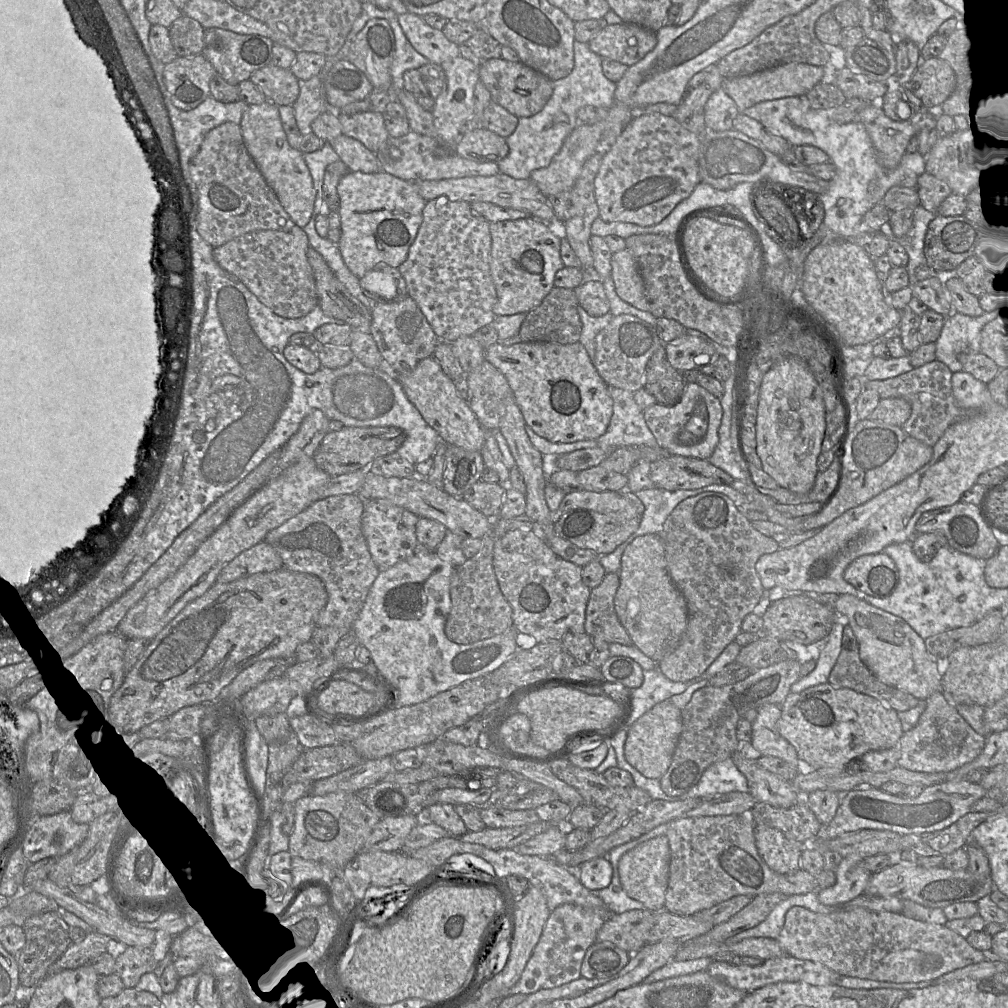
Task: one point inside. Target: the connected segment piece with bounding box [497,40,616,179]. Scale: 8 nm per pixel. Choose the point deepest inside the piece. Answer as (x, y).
(537, 139)

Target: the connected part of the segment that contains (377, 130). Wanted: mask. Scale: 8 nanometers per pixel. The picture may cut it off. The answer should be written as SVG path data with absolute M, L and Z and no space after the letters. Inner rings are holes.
M373 111L354 114L337 113L342 134L360 141L376 153L389 137L385 127L385 114Z

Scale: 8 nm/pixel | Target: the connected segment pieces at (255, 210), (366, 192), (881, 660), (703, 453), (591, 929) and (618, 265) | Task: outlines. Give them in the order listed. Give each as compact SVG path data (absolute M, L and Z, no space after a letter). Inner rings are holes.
M225 122L210 130L198 153L191 160L190 174L198 192L197 230L200 236L213 248L220 247L250 232L259 230L288 231L296 225L249 155L240 124Z
M382 170L372 173L348 171L340 179L337 192L341 221L338 247L349 270L361 279L377 265L398 268L406 260L415 240L426 204L414 183Z
M838 595L834 602L838 616L846 616L859 644L859 655L871 673L883 684L926 700L941 689L943 666L926 650L925 641L902 618L873 607L850 595Z
M697 382L686 384L683 395L675 405L655 403L643 410L643 416L657 444L671 455L708 460L718 444L718 429L722 419L720 399Z
M563 904L554 909L545 924L539 942L519 981L509 990L509 995L529 995L541 989L559 987L576 980L588 948L597 940L597 934L612 913L597 913L576 904Z
M626 248L612 254L611 276L618 296L642 311L649 311L646 290L637 263Z

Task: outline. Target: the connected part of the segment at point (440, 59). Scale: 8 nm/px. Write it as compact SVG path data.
M406 12L398 16L398 21L413 48L430 62L441 65L460 56L459 45L449 41L442 30L431 27L422 17Z

